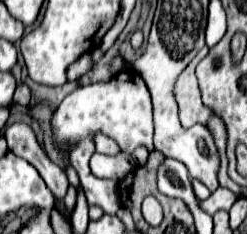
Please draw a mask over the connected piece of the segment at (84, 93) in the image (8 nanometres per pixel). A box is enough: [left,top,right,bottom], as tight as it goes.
[51,70,153,214]

